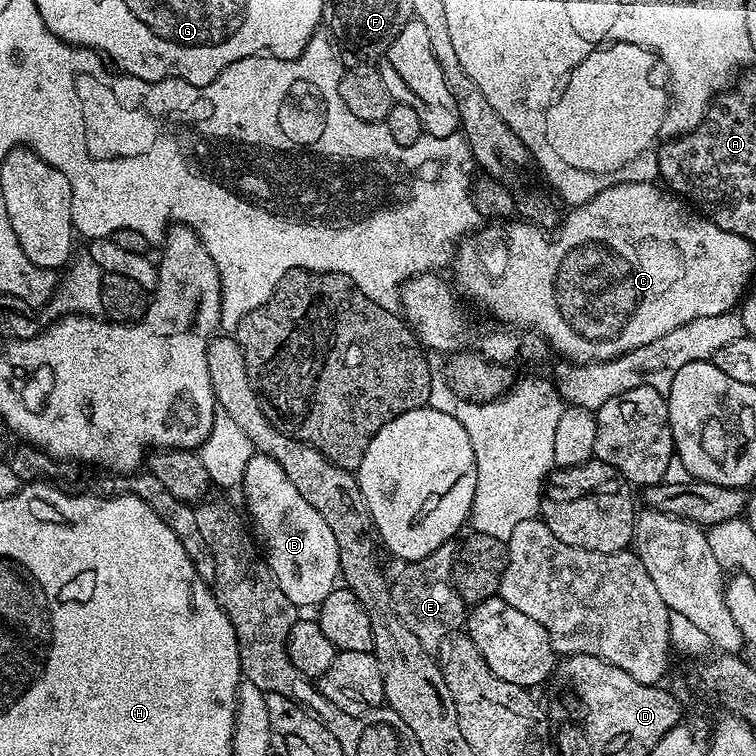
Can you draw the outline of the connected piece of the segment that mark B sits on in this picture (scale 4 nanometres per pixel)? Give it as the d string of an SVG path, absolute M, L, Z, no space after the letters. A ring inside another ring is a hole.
M254 454L250 458L244 471L243 492L244 500L248 503L247 515L250 520L252 515L251 523L254 525L255 535L262 545L263 555L278 586L282 586L282 594L286 594L286 598L290 598L290 602L294 602L300 610L310 607L311 604L312 607L319 606L326 598L326 594L330 594L333 588L337 587L340 576L338 542L334 542L334 530L330 530L330 526L326 526L326 518L322 518L322 514L318 514L318 510L314 510L314 506L310 506L310 502L306 502L302 494L298 494L294 482L286 478L286 470L282 470L282 466L274 462L274 458L259 454Z

